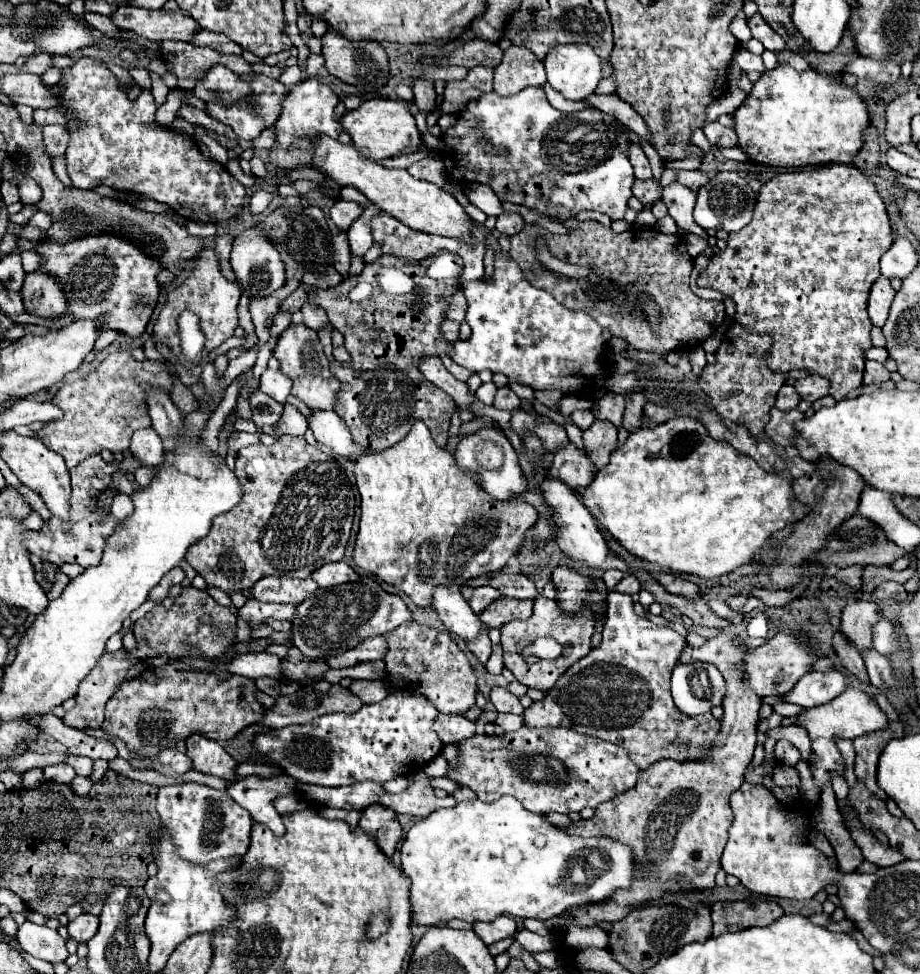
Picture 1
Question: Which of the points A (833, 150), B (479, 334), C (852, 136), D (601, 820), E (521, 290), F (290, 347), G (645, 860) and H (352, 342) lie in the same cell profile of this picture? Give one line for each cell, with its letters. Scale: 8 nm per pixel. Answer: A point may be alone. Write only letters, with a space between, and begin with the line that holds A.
A C
B E
D G
F
H

